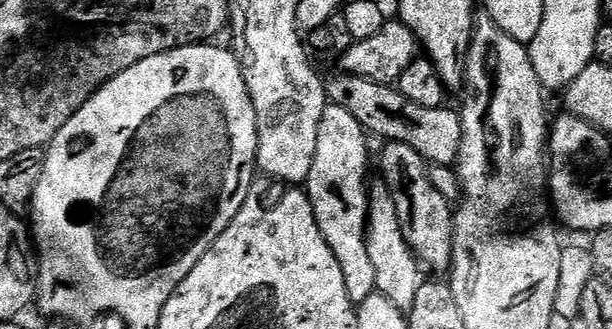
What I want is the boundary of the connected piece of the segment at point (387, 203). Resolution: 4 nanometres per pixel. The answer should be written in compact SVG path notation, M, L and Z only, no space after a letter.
M376 180L368 187L368 239L366 252L374 268L374 284L376 293L386 296L394 308L407 312L414 304L414 296L418 296L418 288L422 281L421 263L413 254L410 244L402 232L402 220L398 220L398 208L394 204L394 196L390 196L390 188L382 180Z

